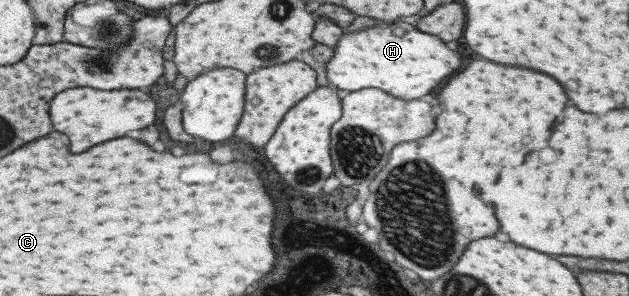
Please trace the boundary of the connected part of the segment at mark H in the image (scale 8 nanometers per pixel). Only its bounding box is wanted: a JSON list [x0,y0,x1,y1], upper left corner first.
[326,22,460,100]

